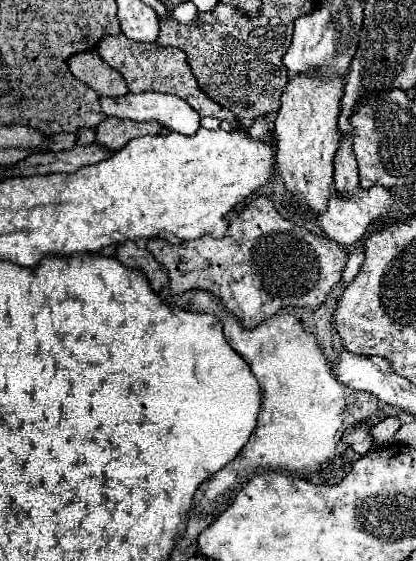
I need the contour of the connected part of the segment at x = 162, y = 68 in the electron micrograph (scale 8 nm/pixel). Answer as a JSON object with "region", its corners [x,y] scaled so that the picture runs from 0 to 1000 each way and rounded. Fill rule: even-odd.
{"region":[[[296,57],[281,61],[281,64],[248,64],[233,78],[233,93],[243,96],[243,103],[252,111],[262,111],[262,118],[272,118],[281,128],[296,132],[296,139],[305,143],[305,153],[310,153],[310,164],[411,164],[411,168],[425,168],[435,171],[445,182],[454,182],[474,200],[478,207],[512,207],[522,214],[546,214],[555,217],[555,225],[575,228],[575,221],[565,217],[560,203],[550,203],[550,196],[541,196],[536,189],[526,189],[522,182],[512,182],[507,175],[498,175],[488,168],[488,160],[478,157],[454,114],[450,114],[450,103],[445,103],[445,93],[430,89],[430,86],[387,86],[382,78],[363,75],[325,75],[325,71],[310,71]]]}

